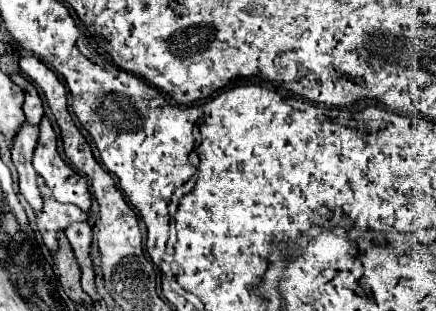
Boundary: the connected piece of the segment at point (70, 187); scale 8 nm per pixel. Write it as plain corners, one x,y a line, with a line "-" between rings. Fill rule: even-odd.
47,116
39,124
39,140
33,152
33,168
45,180
59,202
69,202
81,210
91,208
91,196
83,176
75,174
57,154
57,138

